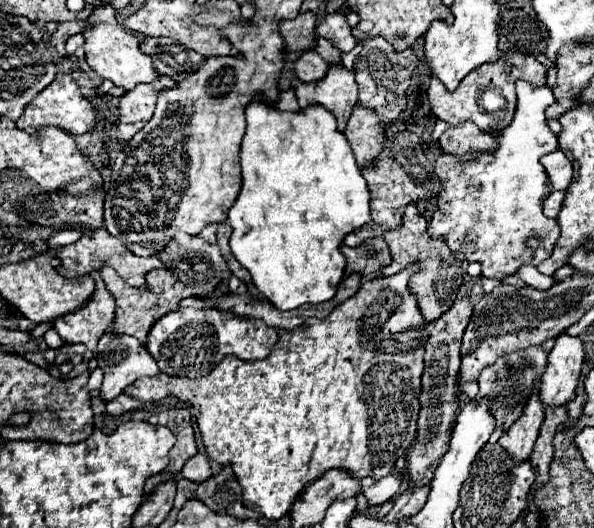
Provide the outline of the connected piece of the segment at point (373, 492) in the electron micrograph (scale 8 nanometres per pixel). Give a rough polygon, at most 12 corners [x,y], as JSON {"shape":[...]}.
{"shape":[[393,472],[381,480],[363,478],[363,494],[377,506],[395,498],[405,474]]}

